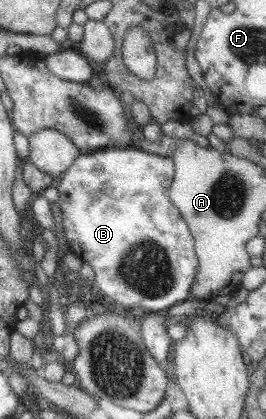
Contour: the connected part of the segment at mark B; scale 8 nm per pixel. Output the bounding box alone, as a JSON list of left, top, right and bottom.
[53,144,198,312]

